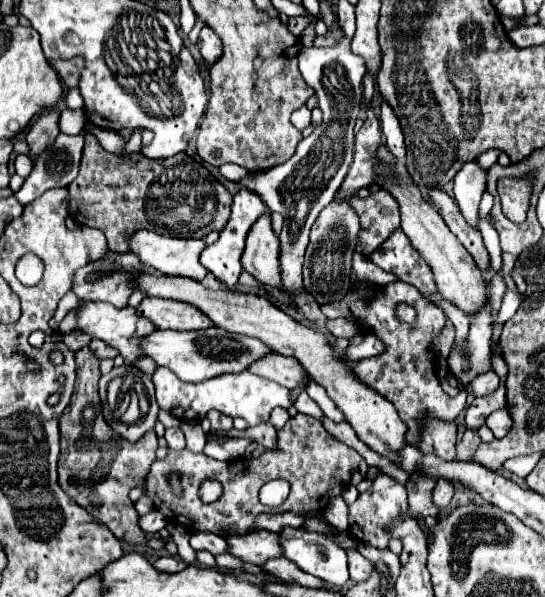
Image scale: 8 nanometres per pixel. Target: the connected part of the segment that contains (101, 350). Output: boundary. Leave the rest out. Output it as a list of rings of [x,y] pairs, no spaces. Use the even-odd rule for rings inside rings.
[[[93,339],[93,341],[91,341],[91,349],[95,351],[95,355],[97,355],[99,359],[115,359],[115,357],[119,355],[117,349],[113,349],[109,343],[105,343],[105,341],[101,341],[101,339]]]

